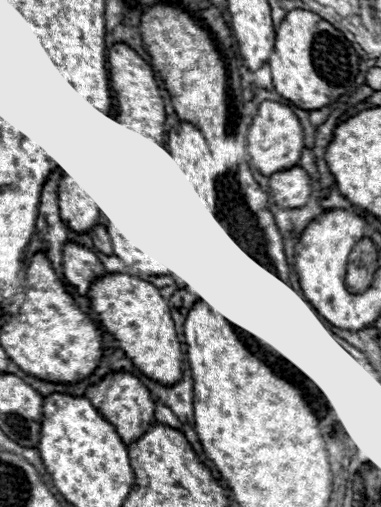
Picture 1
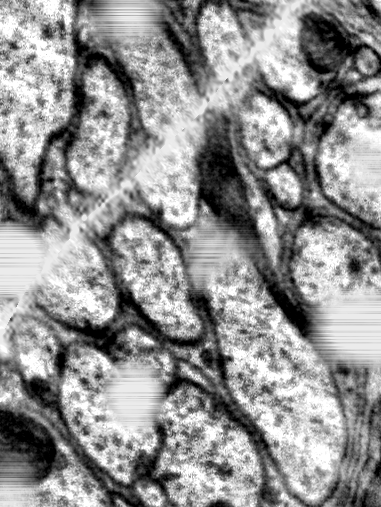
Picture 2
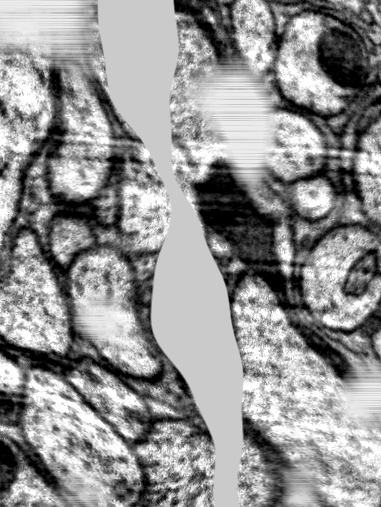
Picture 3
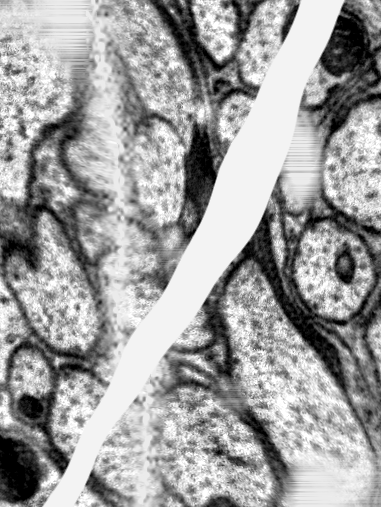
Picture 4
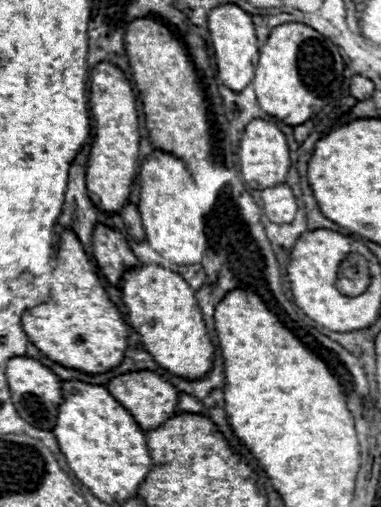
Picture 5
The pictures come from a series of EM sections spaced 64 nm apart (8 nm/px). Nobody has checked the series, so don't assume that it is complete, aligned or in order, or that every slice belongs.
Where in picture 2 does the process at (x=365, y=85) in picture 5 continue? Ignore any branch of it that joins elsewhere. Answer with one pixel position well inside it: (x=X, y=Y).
(x=367, y=62)

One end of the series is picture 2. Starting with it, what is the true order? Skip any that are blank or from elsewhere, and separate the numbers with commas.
2, 4, 3, 1, 5

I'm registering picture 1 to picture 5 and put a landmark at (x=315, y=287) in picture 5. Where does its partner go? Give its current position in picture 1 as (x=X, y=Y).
(x=323, y=280)

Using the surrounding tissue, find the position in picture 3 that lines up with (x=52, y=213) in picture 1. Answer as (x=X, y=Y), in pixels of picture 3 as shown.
(x=41, y=196)

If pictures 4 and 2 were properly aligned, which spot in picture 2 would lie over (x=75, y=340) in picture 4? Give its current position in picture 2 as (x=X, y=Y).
(x=91, y=322)

